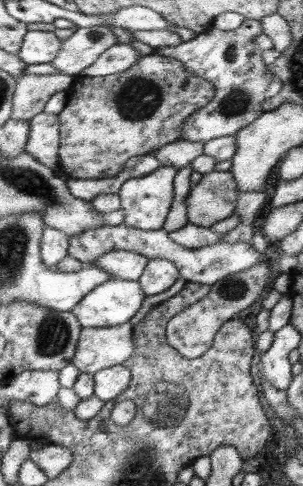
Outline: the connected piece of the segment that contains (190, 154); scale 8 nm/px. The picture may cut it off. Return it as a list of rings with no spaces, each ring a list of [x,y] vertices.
[[[178,140],[165,144],[153,155],[158,159],[160,167],[173,167],[177,172],[187,168],[191,162],[204,153],[204,143]]]

